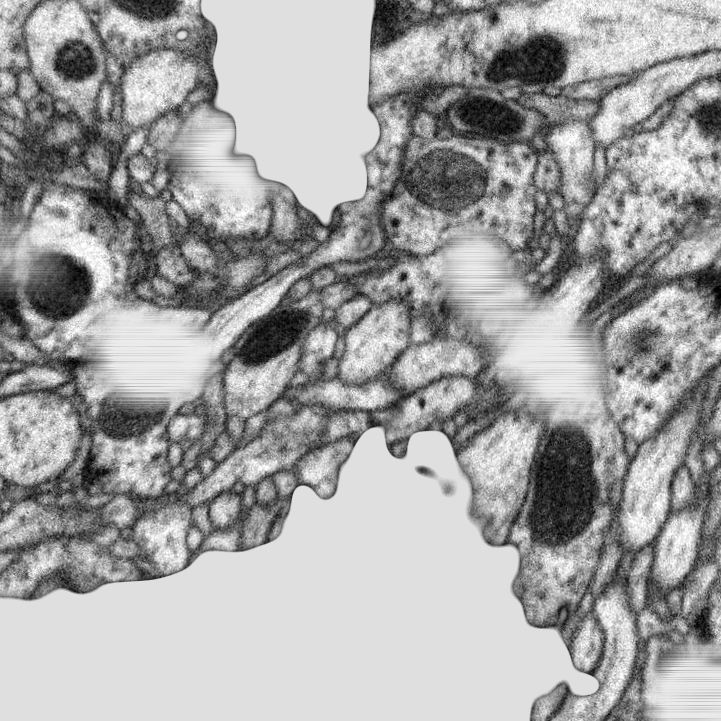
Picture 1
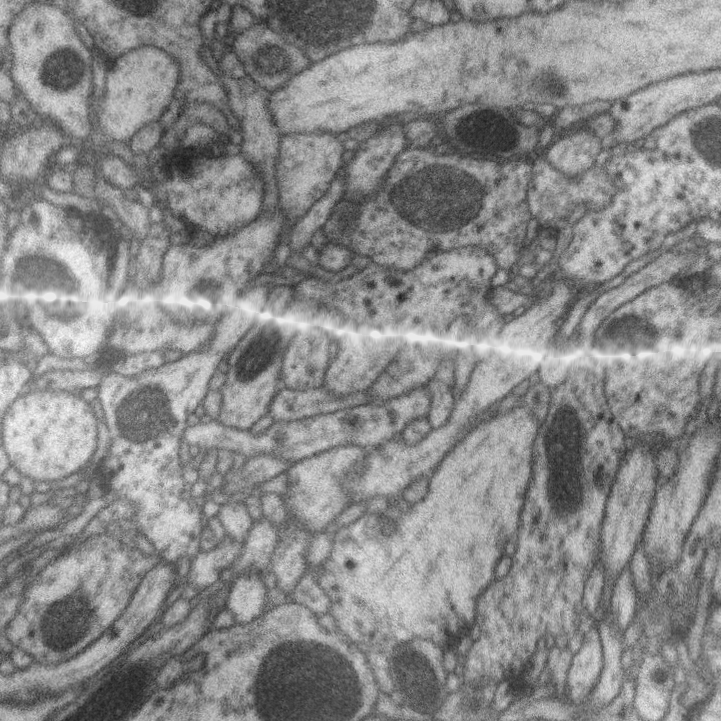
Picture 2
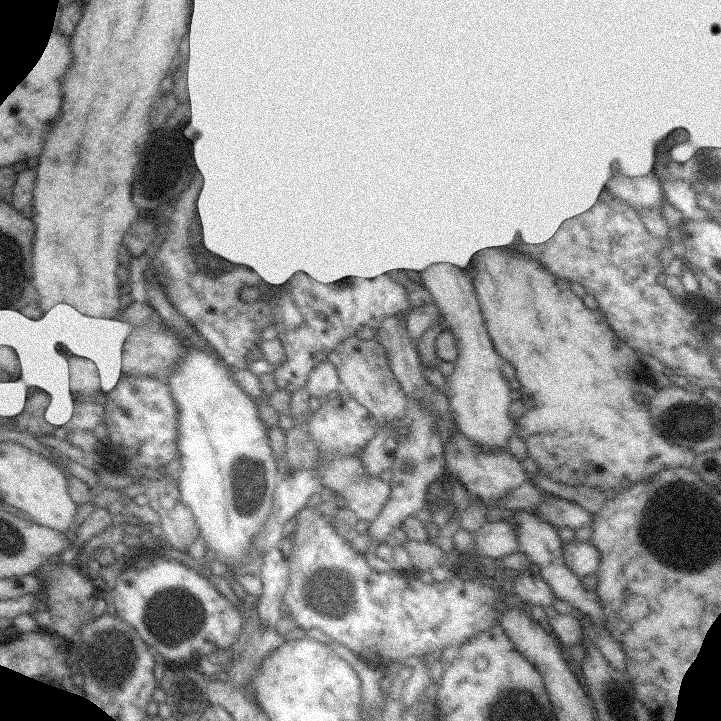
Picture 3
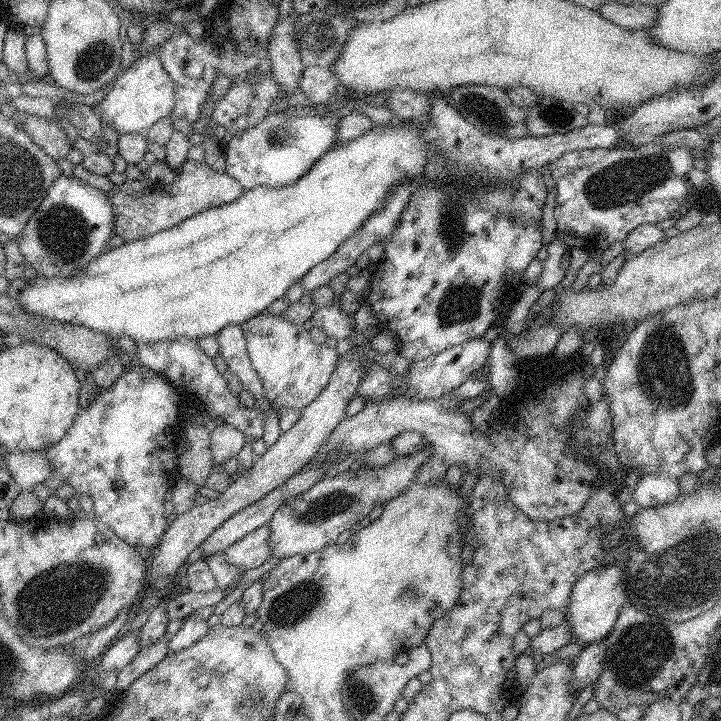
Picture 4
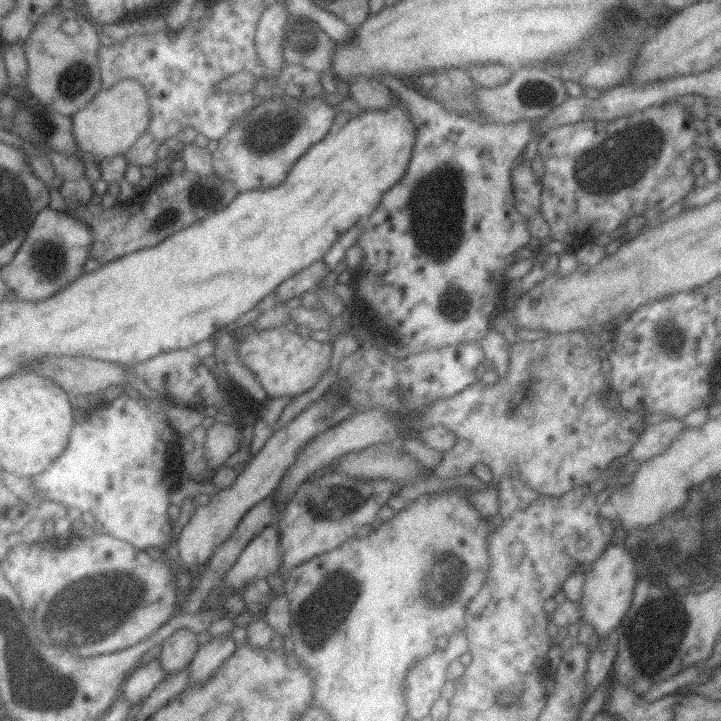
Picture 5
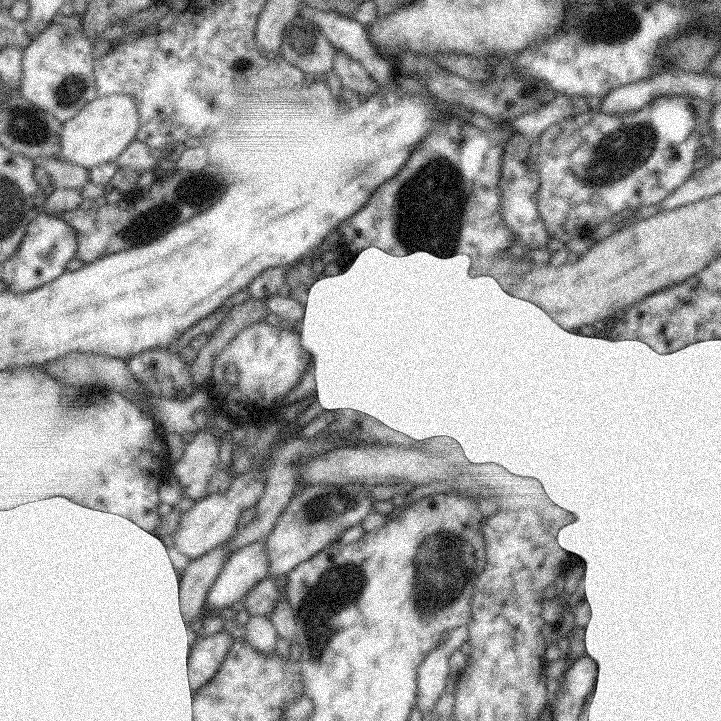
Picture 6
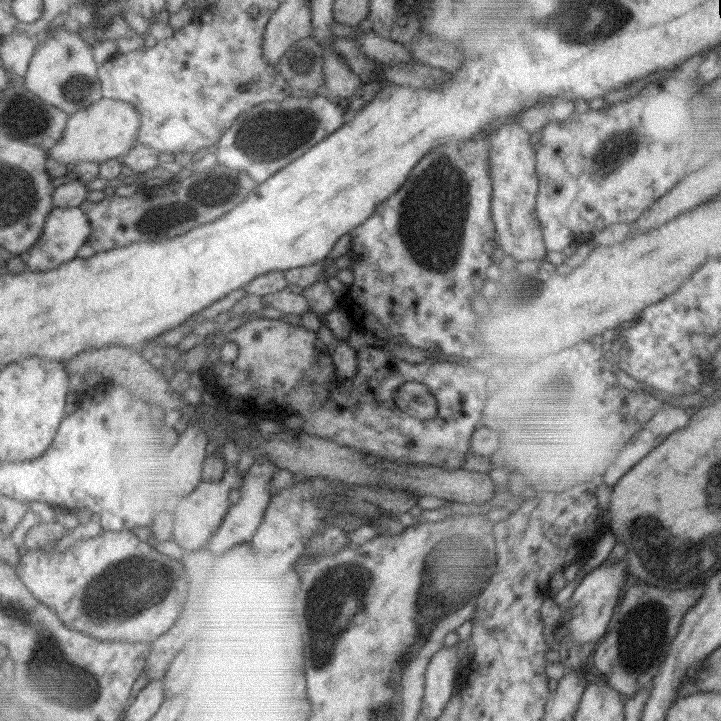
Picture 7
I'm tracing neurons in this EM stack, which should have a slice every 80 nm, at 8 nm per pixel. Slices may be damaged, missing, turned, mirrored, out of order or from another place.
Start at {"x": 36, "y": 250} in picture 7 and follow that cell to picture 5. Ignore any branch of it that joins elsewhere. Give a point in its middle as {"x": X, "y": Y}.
{"x": 53, "y": 253}

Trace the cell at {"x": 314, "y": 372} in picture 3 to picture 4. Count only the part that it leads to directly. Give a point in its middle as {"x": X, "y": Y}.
{"x": 337, "y": 325}

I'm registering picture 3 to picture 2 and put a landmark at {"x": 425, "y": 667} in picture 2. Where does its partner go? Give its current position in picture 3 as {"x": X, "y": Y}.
{"x": 671, "y": 414}

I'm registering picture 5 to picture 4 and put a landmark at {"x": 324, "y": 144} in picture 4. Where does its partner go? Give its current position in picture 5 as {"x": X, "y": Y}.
{"x": 306, "y": 147}

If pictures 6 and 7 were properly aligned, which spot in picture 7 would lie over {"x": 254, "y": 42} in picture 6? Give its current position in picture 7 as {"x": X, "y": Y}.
{"x": 254, "y": 64}

